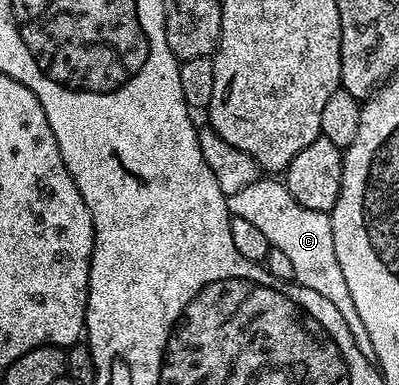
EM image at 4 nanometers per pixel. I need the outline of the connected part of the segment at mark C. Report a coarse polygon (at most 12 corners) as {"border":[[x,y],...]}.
{"border":[[270,175],[227,197],[284,251],[294,281],[336,303],[360,355],[372,339],[336,260],[330,214]]}

